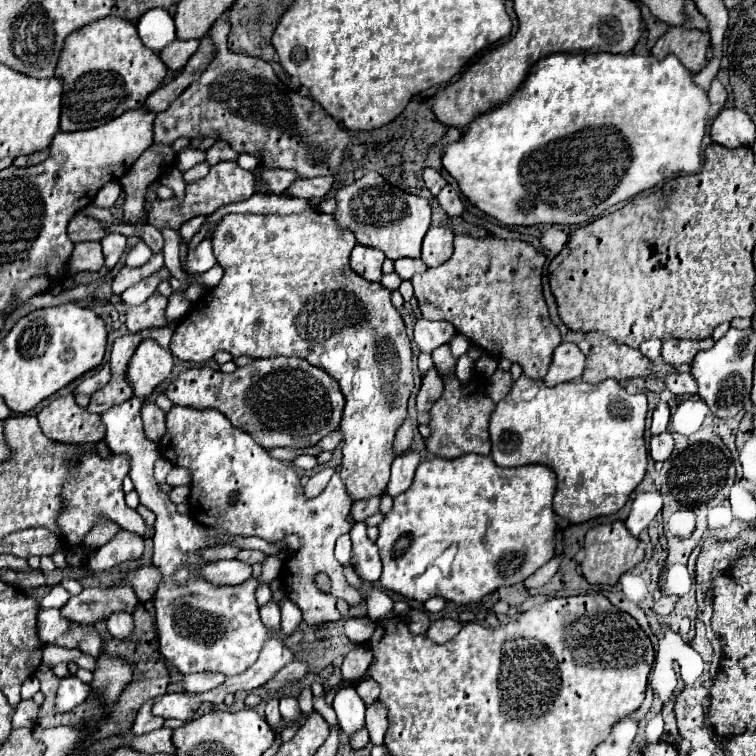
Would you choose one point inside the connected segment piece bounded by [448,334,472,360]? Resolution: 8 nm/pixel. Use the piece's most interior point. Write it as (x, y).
(458, 345)

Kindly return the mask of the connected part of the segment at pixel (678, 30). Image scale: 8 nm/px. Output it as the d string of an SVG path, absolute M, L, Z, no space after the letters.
M670 26L668 32L660 36L658 42L654 44L652 54L656 58L674 54L690 72L700 72L706 66L708 46L710 46L710 34L706 30Z

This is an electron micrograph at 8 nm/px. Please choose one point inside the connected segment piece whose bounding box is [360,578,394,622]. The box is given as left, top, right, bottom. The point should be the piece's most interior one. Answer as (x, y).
(379, 604)

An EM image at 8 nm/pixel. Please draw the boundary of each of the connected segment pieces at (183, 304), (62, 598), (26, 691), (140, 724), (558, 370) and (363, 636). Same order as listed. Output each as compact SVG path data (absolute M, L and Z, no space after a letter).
M178 292L172 296L172 300L168 302L168 308L166 308L166 320L176 320L180 318L186 310L188 310L188 300L184 300Z
M54 586L48 596L40 600L40 608L62 608L68 602L70 594L62 586Z
M36 676L26 678L26 680L24 680L24 684L22 684L22 700L32 698L38 690L40 690L40 682L38 682L38 678L36 678Z
M146 702L140 708L140 712L138 712L136 720L134 720L134 726L132 726L132 734L134 736L142 736L142 734L148 734L148 732L164 726L162 718L156 718L156 716L150 714L150 706L152 706L152 702Z
M562 342L554 350L552 364L548 368L548 374L544 376L544 384L554 386L568 380L580 380L584 372L586 356L580 352L580 348L572 342Z
M346 620L344 622L344 634L356 642L368 640L372 634L372 628L374 628L374 624L370 620L362 620L362 622L360 620Z

